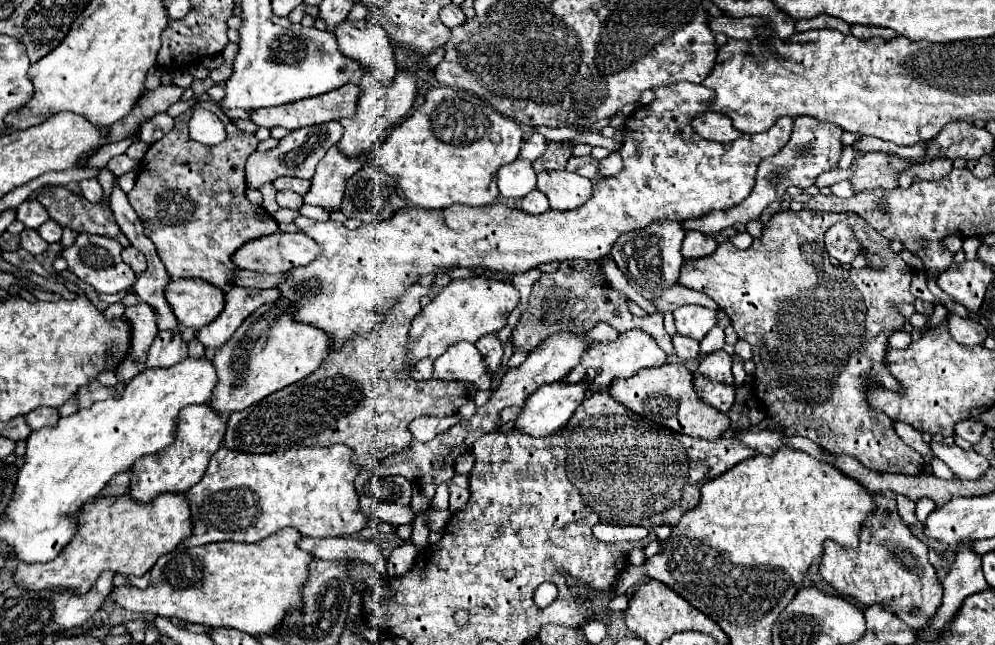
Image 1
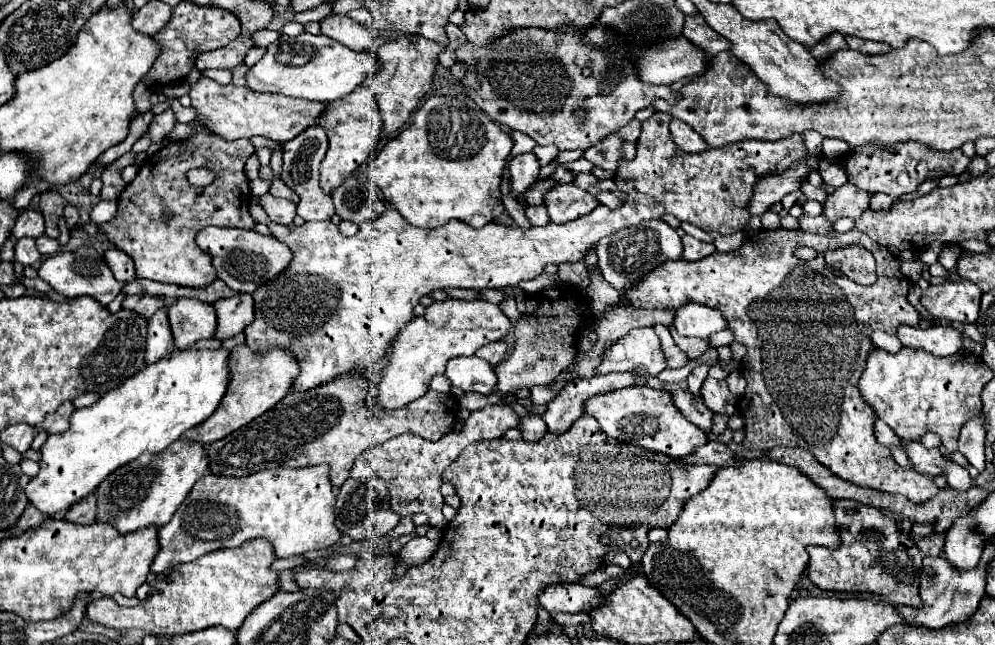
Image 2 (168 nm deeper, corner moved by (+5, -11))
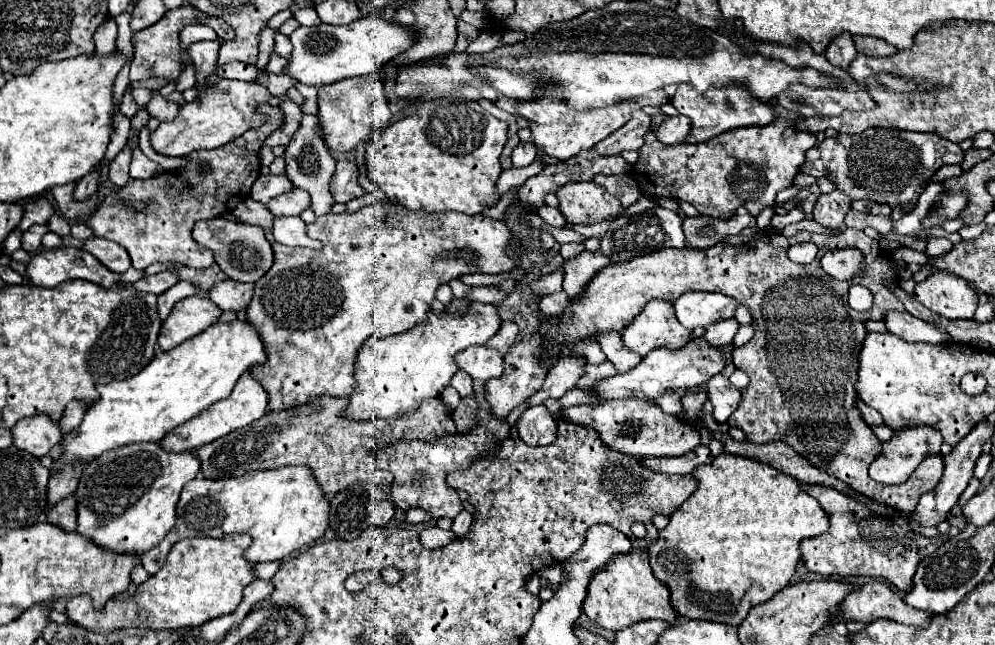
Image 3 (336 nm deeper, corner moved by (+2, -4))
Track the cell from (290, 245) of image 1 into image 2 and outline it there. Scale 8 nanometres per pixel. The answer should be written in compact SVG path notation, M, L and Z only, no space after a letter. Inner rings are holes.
M206 226L198 232L196 244L212 256L212 264L216 268L218 278L224 280L236 292L254 292L258 286L278 276L292 260L292 252L288 250L288 246L284 246L272 236L262 236L254 230Z

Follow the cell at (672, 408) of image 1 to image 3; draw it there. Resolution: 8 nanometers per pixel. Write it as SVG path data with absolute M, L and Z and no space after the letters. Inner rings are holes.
M625 397L625 399L607 399L597 405L575 405L563 409L561 417L577 425L593 427L605 445L635 457L675 457L693 451L701 443L697 427L685 423L675 415L663 413L661 407L655 405L651 399Z

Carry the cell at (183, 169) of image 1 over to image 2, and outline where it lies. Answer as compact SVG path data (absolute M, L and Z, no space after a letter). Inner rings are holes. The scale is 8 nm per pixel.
M198 132L190 140L170 142L162 152L156 152L154 156L148 156L146 162L140 166L138 176L124 188L124 192L118 196L118 212L116 216L100 224L98 230L104 232L104 236L122 252L126 252L134 260L136 278L148 278L168 284L180 284L180 286L194 286L202 288L208 286L212 280L216 280L216 270L212 266L212 258L202 252L194 238L196 234L206 226L236 226L236 228L252 228L254 220L250 218L248 206L250 206L250 184L248 176L244 172L244 164L254 154L254 146L250 140L222 140L210 132ZM192 168L210 168L216 174L216 180L210 186L196 188L188 182L186 172Z

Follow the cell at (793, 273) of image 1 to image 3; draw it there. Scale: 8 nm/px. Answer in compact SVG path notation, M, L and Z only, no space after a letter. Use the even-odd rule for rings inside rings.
M771 229L759 233L755 239L747 241L745 245L729 245L725 241L709 247L709 249L659 249L655 253L649 255L641 255L641 257L633 257L627 263L615 263L609 265L605 269L601 269L597 273L597 277L593 277L593 281L587 285L587 291L577 299L571 301L571 307L563 313L563 317L553 317L553 323L561 325L561 331L547 331L543 337L547 339L545 349L549 353L553 351L561 351L563 347L567 347L567 343L571 341L579 341L587 335L597 335L599 331L609 331L609 329L625 329L643 309L643 305L647 305L651 299L661 299L661 301L669 301L673 303L681 293L687 291L707 291L707 293L723 293L733 297L739 305L745 305L751 315L753 315L753 337L749 339L749 343L745 343L743 347L737 347L733 351L733 363L737 369L743 369L751 381L749 385L743 389L743 399L741 405L737 407L737 411L733 413L733 417L729 417L729 425L731 427L739 427L745 431L745 439L751 443L769 443L769 441L785 441L789 443L797 453L805 455L813 465L817 465L821 471L845 481L851 489L855 489L857 493L867 495L869 499L881 501L897 511L913 511L917 507L917 501L921 499L923 493L927 493L929 489L935 489L937 483L941 481L943 475L943 457L941 455L928 455L918 466L917 471L913 471L913 475L901 483L901 485L885 485L885 483L877 483L869 477L867 469L873 463L875 457L879 457L883 443L875 437L875 433L871 431L871 427L865 423L865 419L861 417L857 405L857 371L859 371L859 355L861 355L861 347L865 341L865 321L867 319L875 319L875 321L883 321L885 313L895 309L895 311L905 311L905 305L899 301L899 297L891 291L891 287L897 283L897 273L893 269L893 261L883 257L883 251L879 247L879 243L871 237L867 237L863 231L857 229L845 229L839 237L829 237L829 235L817 235L817 233L797 233L795 237L785 237L781 233L775 233ZM801 241L813 241L819 245L819 253L815 257L813 263L809 265L799 265L793 263L787 257L787 249L793 243L801 243ZM841 245L845 247L863 247L865 249L865 259L867 259L867 273L865 277L859 279L859 283L863 283L873 295L873 307L869 309L869 313L847 313L847 289L851 285L851 281L837 281L835 277L827 275L821 269L819 257L831 249L837 249Z

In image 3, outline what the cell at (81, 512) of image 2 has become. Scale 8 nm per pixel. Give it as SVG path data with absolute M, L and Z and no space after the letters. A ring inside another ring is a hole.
M69 495L61 503L57 503L51 511L47 511L47 521L73 531L77 527L77 497Z

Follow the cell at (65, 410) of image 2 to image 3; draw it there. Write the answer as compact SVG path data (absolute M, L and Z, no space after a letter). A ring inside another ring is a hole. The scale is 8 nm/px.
M45 413L23 417L13 427L15 445L37 457L43 457L53 445L61 441L61 437L63 435L61 435L59 421L53 421Z

